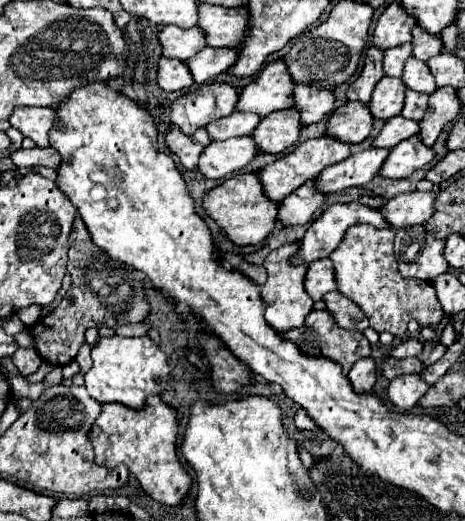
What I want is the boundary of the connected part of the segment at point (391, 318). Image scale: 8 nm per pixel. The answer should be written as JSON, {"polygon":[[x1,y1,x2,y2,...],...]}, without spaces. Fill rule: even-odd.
{"polygon":[[369,225,351,227,341,241,341,247,329,255,335,265,337,289,351,301,355,301,367,315,369,327,377,333,389,331,395,337,407,333,407,323,415,319,421,327,437,325,443,321,445,311,437,299,435,287,431,281,403,277,397,269,397,259,393,253,395,227,377,229]]}

